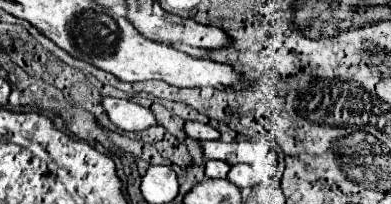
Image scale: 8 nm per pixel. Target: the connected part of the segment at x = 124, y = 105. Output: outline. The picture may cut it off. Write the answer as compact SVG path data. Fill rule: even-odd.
M102 97L102 107L108 119L124 131L142 131L150 125L156 125L156 119L150 109L144 109L142 105L136 105L128 99Z

